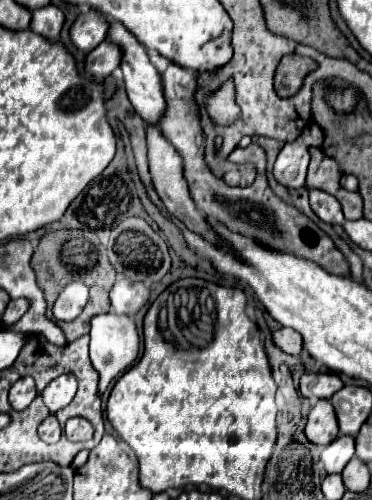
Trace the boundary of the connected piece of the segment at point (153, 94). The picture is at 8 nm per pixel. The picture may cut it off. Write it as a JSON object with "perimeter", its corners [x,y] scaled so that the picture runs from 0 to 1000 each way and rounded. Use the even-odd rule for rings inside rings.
{"perimeter":[[[296,48],[296,64],[290,64],[290,80],[328,92],[333,112],[328,112],[328,148],[333,148],[333,168],[339,168],[339,188],[360,212],[360,220],[382,232],[382,240],[403,252],[419,252],[430,244],[430,236],[446,228],[446,196],[441,196],[441,180],[435,180],[435,160],[425,140],[403,128],[403,116],[392,108],[392,96],[328,52],[328,48]]]}

